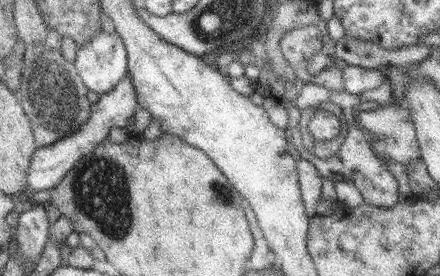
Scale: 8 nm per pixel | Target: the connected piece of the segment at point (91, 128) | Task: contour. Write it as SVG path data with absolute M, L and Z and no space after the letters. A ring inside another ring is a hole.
M126 75L111 91L102 94L97 103L90 105L89 117L84 124L55 143L36 148L30 159L26 181L27 193L48 191L55 187L65 177L66 172L73 169L74 163L77 163L81 156L89 153L107 137L111 127L127 127L127 119L133 116L137 106L135 90Z

